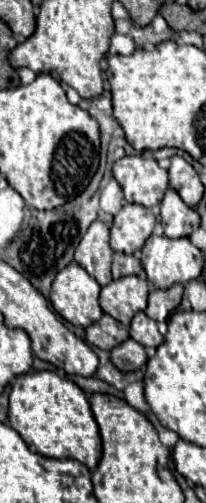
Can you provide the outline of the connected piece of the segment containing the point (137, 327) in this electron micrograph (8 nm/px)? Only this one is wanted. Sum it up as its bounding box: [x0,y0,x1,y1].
[130,312,164,348]

